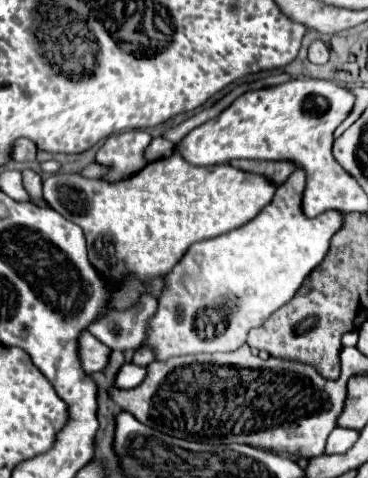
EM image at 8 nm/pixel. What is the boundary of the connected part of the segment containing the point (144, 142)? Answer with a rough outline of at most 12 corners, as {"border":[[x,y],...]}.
{"border":[[128,130],[108,138],[96,162],[112,166],[114,180],[146,166],[152,136]]}

